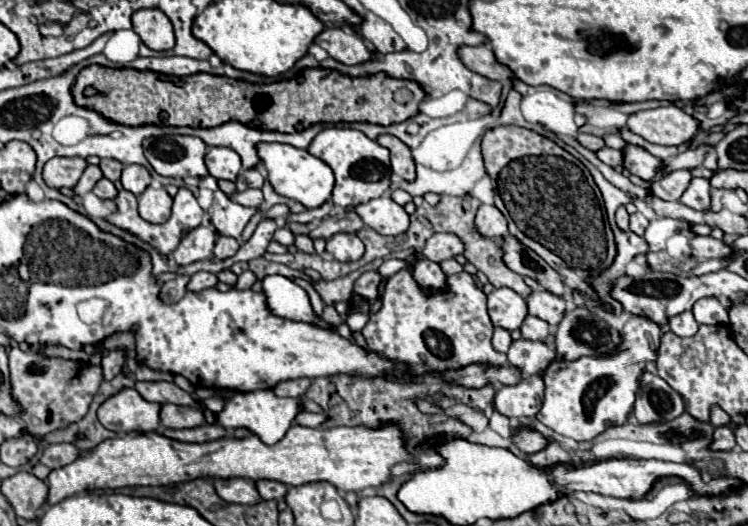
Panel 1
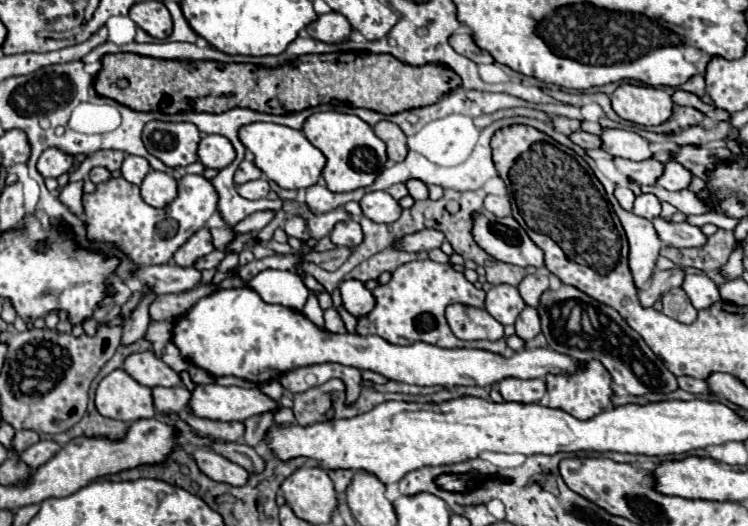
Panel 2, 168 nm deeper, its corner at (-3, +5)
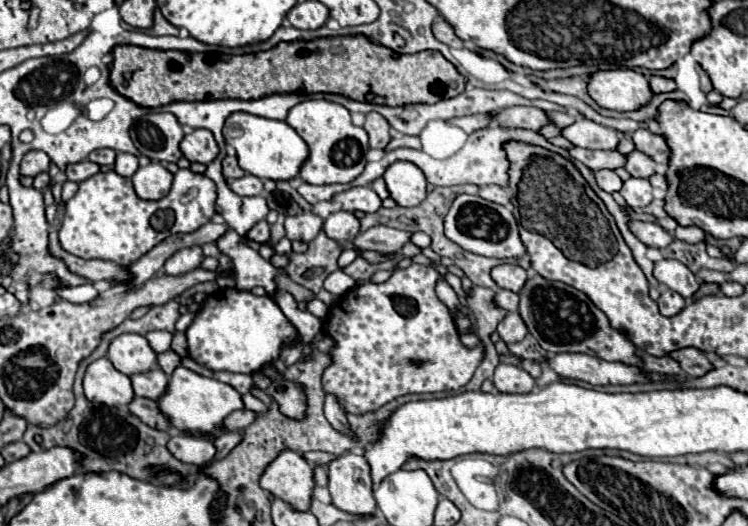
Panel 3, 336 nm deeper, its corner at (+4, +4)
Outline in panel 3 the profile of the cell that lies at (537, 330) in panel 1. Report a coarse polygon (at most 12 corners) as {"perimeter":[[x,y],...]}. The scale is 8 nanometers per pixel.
{"perimeter":[[519,311],[507,313],[497,333],[507,345],[527,335]]}

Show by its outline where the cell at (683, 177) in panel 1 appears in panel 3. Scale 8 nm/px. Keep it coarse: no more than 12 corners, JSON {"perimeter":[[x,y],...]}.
{"perimeter":[[573,147],[571,157],[593,171],[625,167],[619,151],[585,151]]}

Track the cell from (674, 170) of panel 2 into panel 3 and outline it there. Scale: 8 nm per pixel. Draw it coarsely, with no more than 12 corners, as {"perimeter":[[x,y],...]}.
{"perimeter":[[641,151],[627,155],[631,177],[651,179],[655,161]]}

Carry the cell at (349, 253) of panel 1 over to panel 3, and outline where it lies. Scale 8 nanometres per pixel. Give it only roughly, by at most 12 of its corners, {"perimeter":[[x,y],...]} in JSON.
{"perimeter":[[349,211],[331,213],[323,231],[337,243],[359,235]]}

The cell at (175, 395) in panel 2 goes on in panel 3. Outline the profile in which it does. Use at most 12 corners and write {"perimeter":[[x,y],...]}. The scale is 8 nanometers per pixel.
{"perimeter":[[157,367],[133,375],[137,397],[161,399],[169,377]]}

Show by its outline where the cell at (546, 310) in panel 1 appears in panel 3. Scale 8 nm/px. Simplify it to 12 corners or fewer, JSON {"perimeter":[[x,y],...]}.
{"perimeter":[[499,265],[491,271],[501,289],[521,293],[527,271],[519,265]]}

